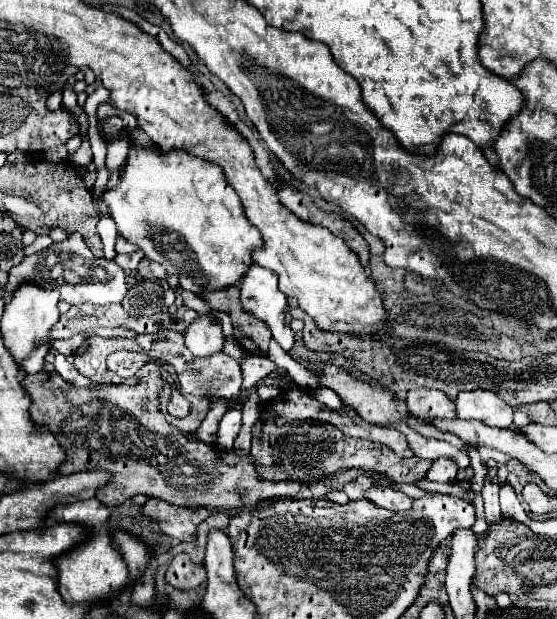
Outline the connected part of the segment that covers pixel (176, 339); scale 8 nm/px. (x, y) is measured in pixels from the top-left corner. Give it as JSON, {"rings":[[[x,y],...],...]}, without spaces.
{"rings":[[[160,330],[154,334],[138,334],[136,342],[140,344],[140,348],[144,350],[152,350],[152,352],[160,352],[162,358],[166,362],[170,362],[176,368],[178,380],[180,380],[180,390],[182,394],[194,394],[194,396],[222,396],[222,398],[232,398],[240,392],[240,384],[242,384],[242,368],[238,364],[238,360],[226,356],[224,352],[212,354],[210,358],[194,358],[186,346],[184,346],[184,334],[182,332],[174,332],[174,330]]]}

